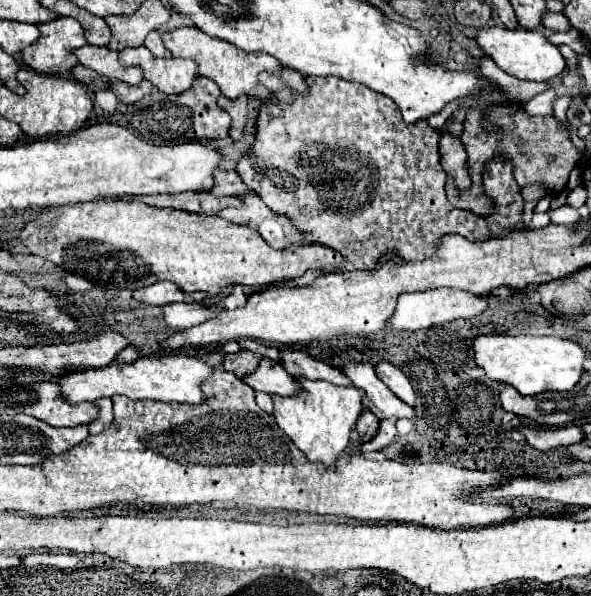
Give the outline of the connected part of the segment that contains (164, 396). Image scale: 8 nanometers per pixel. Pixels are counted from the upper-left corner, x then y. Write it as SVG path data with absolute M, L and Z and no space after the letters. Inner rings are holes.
M170 354L170 356L148 356L138 358L132 364L112 362L100 370L84 370L84 374L74 374L72 378L60 378L64 386L64 398L72 404L96 402L100 398L112 398L122 394L130 400L160 400L160 402L182 402L182 404L200 404L206 400L202 384L212 376L214 368L200 358Z

